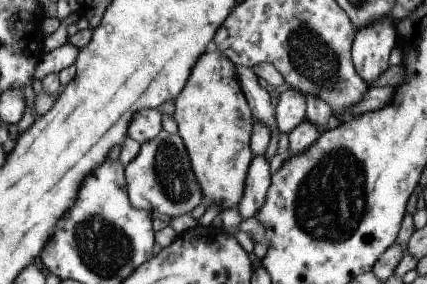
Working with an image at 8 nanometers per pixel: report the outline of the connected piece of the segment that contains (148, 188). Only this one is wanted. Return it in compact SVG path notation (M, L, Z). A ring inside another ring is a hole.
M161 129L155 138L150 138L147 142L141 143L135 158L124 166L124 181L126 193L131 206L151 212L158 212L163 216L179 216L189 214L202 200L202 194L190 169L188 152L182 143L178 133L169 134Z

